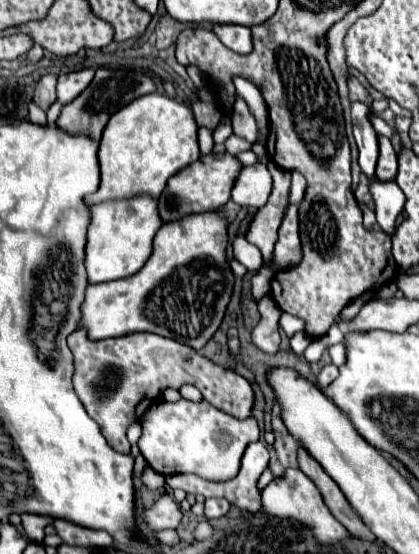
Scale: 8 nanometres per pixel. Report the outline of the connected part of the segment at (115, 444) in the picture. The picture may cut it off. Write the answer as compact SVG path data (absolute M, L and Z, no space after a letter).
M85 331L71 333L67 341L75 365L75 393L115 451L130 452L130 443L125 437L129 425L137 423L149 405L163 395L165 389L195 385L203 393L205 401L217 409L237 419L251 415L253 389L249 381L231 369L219 367L183 343L159 337L155 333L131 333L127 337L113 337L107 341L87 341Z

